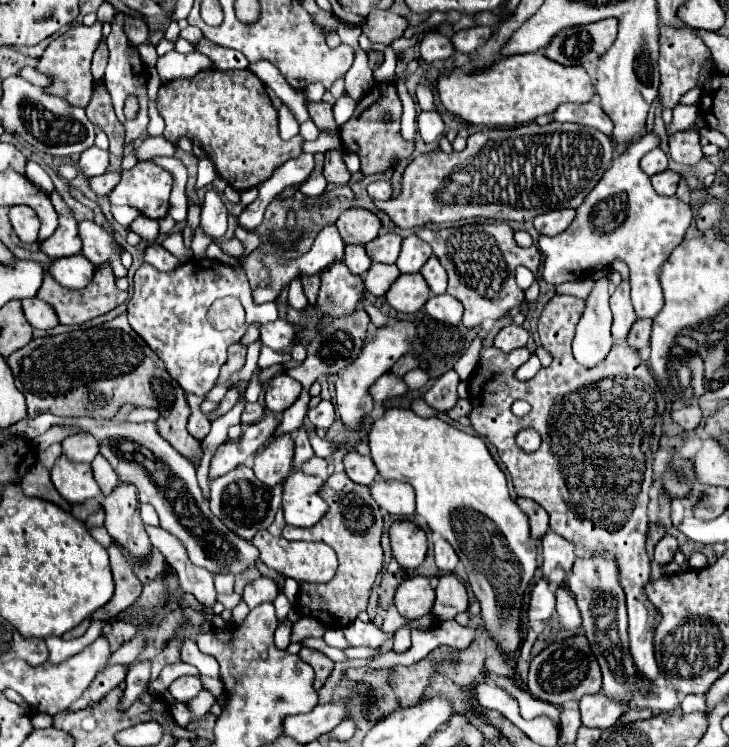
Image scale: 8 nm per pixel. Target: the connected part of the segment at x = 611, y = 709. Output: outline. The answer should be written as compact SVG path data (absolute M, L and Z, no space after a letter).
M591 694L581 698L581 720L589 728L609 728L613 726L625 712L625 706L607 698L605 694Z

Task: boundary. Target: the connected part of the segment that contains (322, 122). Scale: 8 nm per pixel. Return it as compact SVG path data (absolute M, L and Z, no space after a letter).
M306 99L309 116L320 130L332 130L332 124L336 124L333 116L333 108L327 102L308 102Z

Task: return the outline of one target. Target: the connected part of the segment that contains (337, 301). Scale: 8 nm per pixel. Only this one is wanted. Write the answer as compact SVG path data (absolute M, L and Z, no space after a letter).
M335 262L331 268L321 272L321 290L317 308L327 316L347 316L357 308L363 296L363 280L349 272L343 262Z

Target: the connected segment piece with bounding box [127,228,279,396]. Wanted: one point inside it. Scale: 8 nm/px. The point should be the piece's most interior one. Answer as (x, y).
(168, 310)

